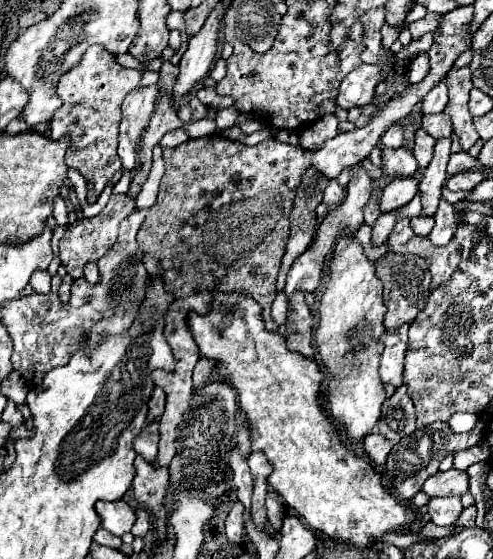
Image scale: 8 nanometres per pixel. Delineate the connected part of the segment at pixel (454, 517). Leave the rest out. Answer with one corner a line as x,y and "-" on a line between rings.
442,497
442,499
428,499
426,503
426,511
430,515
430,521
436,525
454,525
462,513
462,505
460,505
460,497

